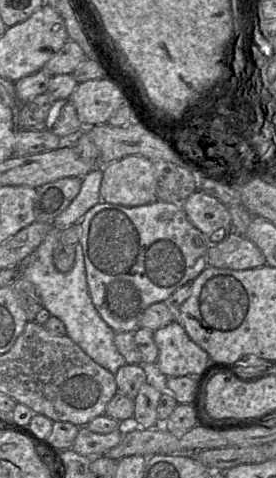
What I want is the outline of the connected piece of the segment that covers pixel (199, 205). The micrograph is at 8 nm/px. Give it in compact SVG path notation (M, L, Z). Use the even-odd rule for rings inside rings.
M195 191L182 204L190 222L207 238L207 246L217 244L232 232L228 208L205 192Z

